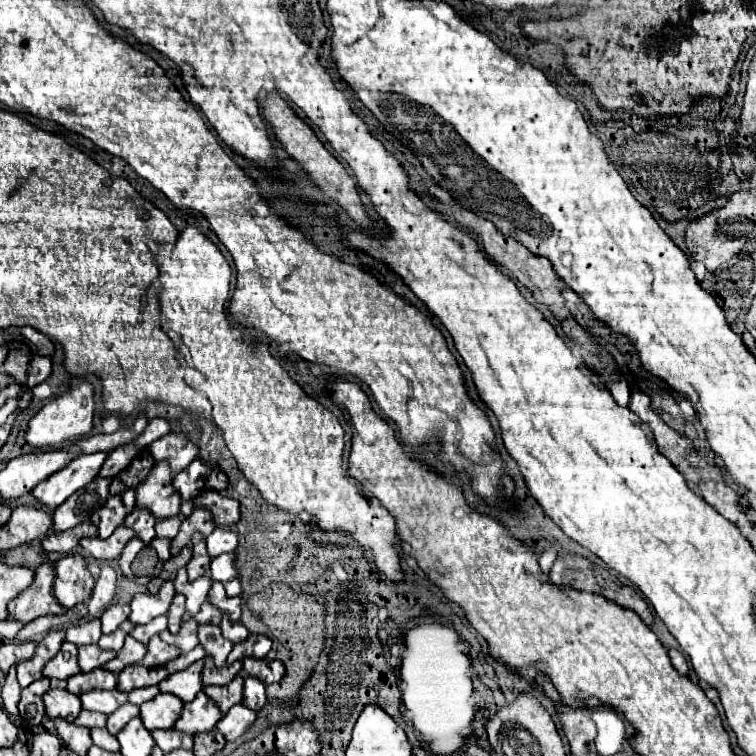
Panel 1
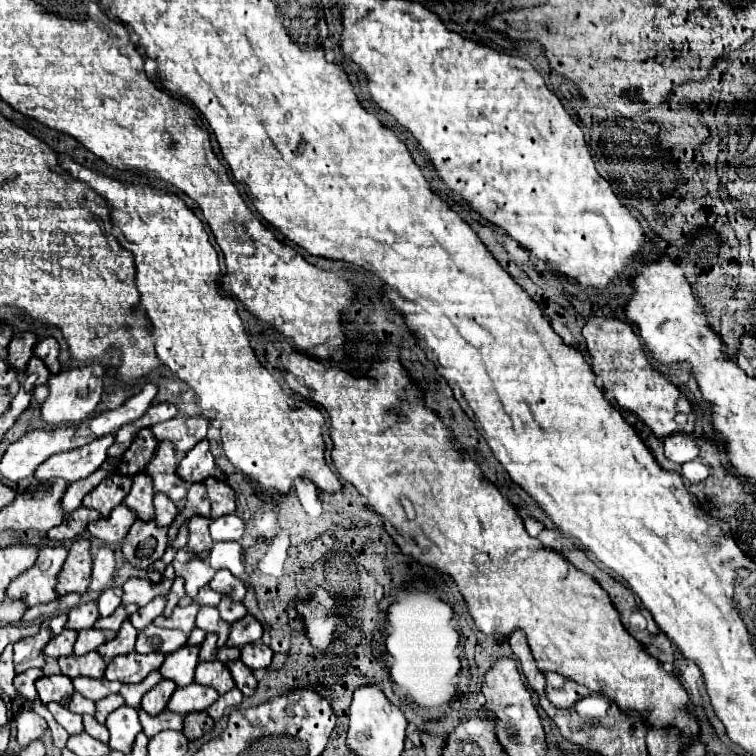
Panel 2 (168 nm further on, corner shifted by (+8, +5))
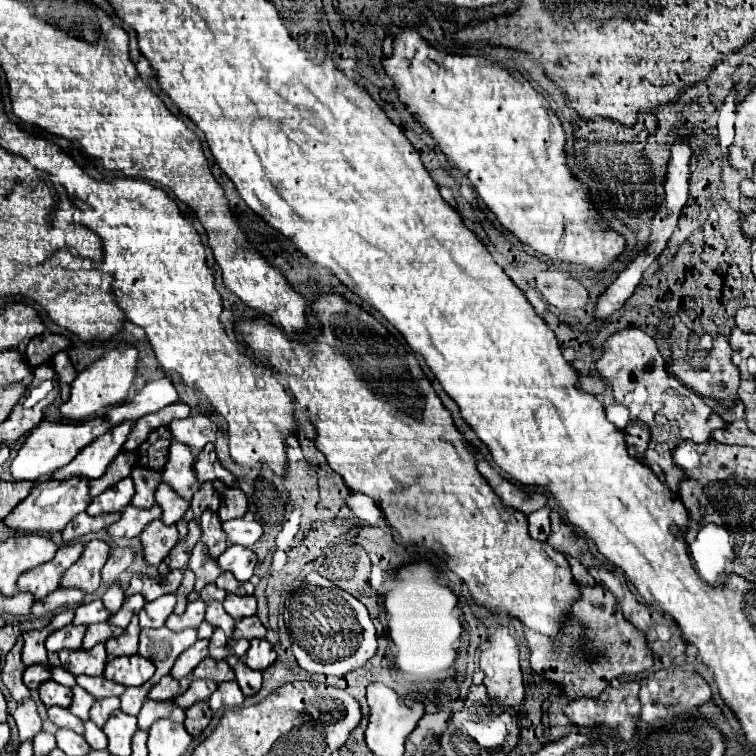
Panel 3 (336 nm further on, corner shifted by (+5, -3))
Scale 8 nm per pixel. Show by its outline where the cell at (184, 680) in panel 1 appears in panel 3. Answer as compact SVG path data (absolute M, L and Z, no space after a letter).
M197 640L193 646L189 646L177 660L175 666L171 668L171 676L173 678L185 678L187 674L191 674L191 670L209 654L207 652L209 640Z

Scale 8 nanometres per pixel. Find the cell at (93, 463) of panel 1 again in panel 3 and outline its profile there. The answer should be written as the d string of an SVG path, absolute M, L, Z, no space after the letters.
M121 422L115 426L115 430L109 430L103 434L103 438L95 438L91 446L85 446L63 470L57 470L51 478L55 480L67 480L71 476L85 476L89 480L99 478L105 474L109 462L121 452L133 422Z

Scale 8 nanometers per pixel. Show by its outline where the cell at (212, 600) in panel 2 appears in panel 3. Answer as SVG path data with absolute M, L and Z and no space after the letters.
M207 584L205 586L205 590L201 590L199 592L199 598L201 600L205 600L205 602L209 602L209 600L223 600L225 598L225 590L221 590L221 588L217 588L215 584Z

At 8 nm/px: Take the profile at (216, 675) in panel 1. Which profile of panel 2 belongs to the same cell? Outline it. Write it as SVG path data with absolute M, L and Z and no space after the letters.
M208 634L206 640L200 646L200 660L202 662L214 662L218 656L218 648L216 648L216 636Z

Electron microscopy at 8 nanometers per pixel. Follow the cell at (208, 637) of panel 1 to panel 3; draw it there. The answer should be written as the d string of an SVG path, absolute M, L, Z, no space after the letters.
M211 600L207 604L207 614L205 614L205 620L211 622L213 626L219 626L225 630L227 638L233 636L233 628L235 628L235 620L223 610L223 604L219 600Z

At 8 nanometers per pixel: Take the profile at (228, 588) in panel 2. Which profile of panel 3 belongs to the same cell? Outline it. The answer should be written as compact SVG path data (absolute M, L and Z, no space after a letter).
M223 572L217 580L215 580L215 584L217 584L217 588L223 588L225 592L239 592L239 588L243 586L233 574L229 574L229 572Z

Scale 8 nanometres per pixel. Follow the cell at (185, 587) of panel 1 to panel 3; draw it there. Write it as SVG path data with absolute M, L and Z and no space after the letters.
M197 542L197 544L195 544L193 554L191 554L191 560L189 560L187 566L189 566L189 568L195 572L195 576L197 576L197 580L195 580L195 590L197 590L197 592L199 592L205 584L215 582L215 578L223 572L223 570L219 568L217 560L213 560L213 558L209 556L209 550L207 550L207 546L205 546L203 542Z

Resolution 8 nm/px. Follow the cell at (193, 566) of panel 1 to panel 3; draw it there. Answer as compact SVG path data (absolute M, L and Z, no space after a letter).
M201 514L201 530L203 530L203 536L201 540L209 546L209 554L213 558L219 558L219 554L227 548L227 542L225 542L225 532L221 528L221 520L217 514Z

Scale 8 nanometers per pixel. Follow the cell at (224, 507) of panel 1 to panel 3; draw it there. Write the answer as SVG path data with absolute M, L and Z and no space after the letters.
M215 480L215 490L219 490L221 494L221 508L219 508L219 518L225 520L233 520L233 518L241 518L247 508L249 508L249 500L247 494L239 488L229 488L223 482Z

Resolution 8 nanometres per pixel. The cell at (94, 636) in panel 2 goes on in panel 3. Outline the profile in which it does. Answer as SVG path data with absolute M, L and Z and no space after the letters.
M109 622L91 624L91 626L87 628L85 638L83 638L83 648L89 650L89 648L95 646L97 642L105 642L107 638L111 638L111 636L115 636L115 634L119 634L119 628L115 628L115 626L109 624Z

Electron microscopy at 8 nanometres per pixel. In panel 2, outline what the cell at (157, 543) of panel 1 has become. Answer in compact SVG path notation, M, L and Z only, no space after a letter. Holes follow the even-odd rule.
M136 520L136 522L132 524L128 536L124 538L122 554L124 554L126 562L130 562L130 564L134 564L134 566L140 566L140 568L148 568L152 562L156 562L158 558L162 558L166 546L168 546L166 528L158 528L158 526L154 526L154 522L138 522L138 520ZM148 536L156 538L156 540L158 540L158 546L156 546L156 550L154 550L154 554L152 554L150 558L146 558L146 560L138 560L138 558L134 556L136 546L138 546L142 540L146 540Z

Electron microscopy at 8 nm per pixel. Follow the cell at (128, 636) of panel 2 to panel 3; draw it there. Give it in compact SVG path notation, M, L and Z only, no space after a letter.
M137 618L131 620L131 624L125 628L125 632L121 636L115 636L115 638L109 638L105 642L107 646L107 654L109 658L115 658L115 656L129 656L129 654L137 654L137 642L139 642L139 622Z

